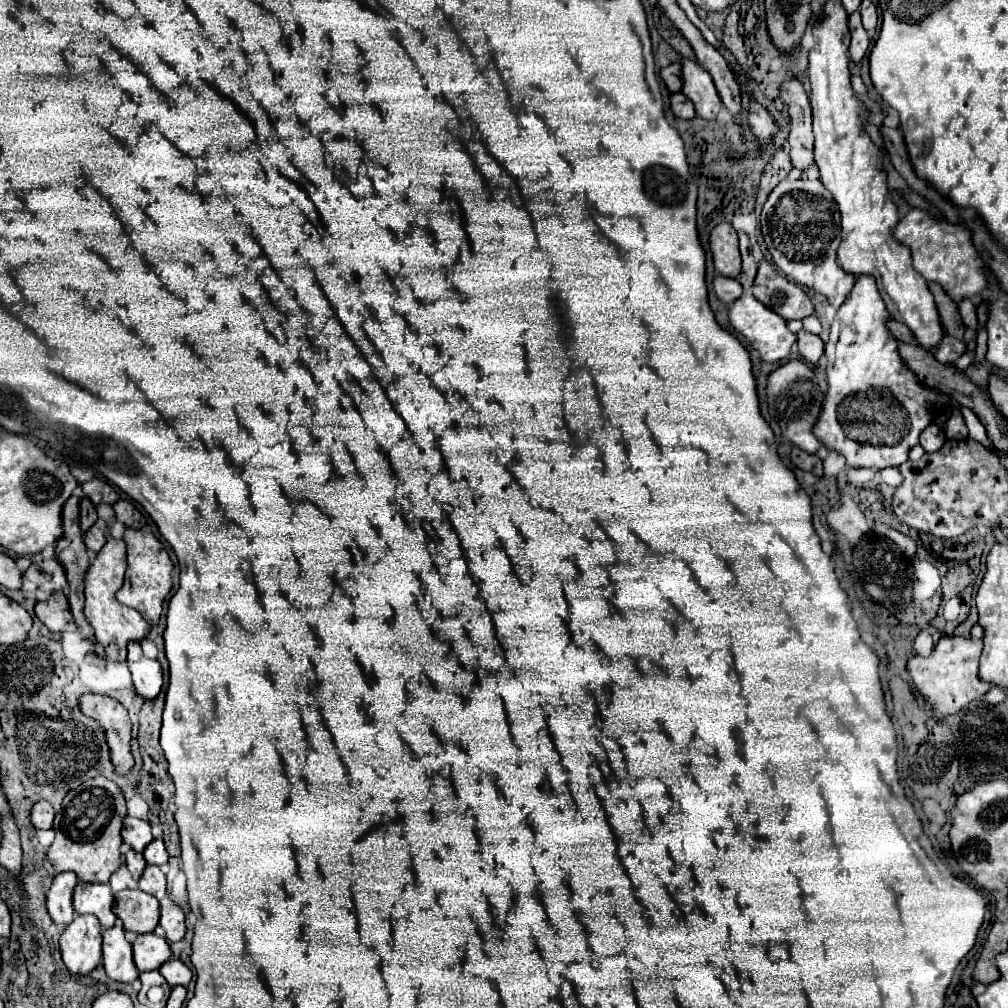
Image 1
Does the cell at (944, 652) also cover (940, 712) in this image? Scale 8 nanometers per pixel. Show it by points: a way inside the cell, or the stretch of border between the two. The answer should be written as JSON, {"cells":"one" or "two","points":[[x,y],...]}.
{"cells":"one","points":[[937,682]]}

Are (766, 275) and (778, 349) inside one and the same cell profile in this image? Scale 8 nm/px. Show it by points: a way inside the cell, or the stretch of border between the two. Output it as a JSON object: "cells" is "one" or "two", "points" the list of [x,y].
{"cells":"two","points":[[751,292],[757,300],[760,300],[767,308],[770,308],[787,321]]}

